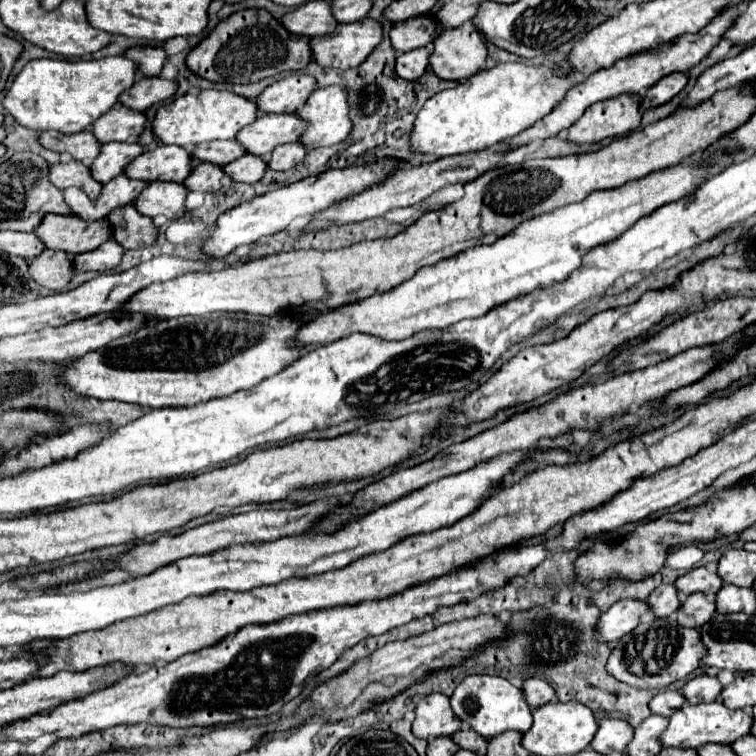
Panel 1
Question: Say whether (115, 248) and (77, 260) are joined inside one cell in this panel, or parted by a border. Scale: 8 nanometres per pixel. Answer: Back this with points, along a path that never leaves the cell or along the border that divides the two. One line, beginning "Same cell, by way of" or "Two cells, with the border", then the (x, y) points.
Same cell, by way of (95, 259)

